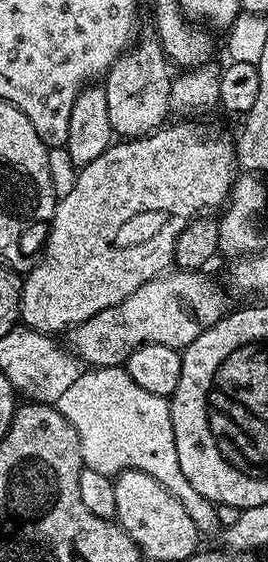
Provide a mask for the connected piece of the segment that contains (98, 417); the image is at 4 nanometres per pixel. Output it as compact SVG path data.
M96 367L86 369L57 401L59 413L76 429L82 454L82 466L96 469L114 477L121 471L140 470L155 478L172 495L179 499L199 532L217 532L219 508L209 503L180 473L176 458L176 439L172 433L172 415L167 396L148 393L121 367Z

